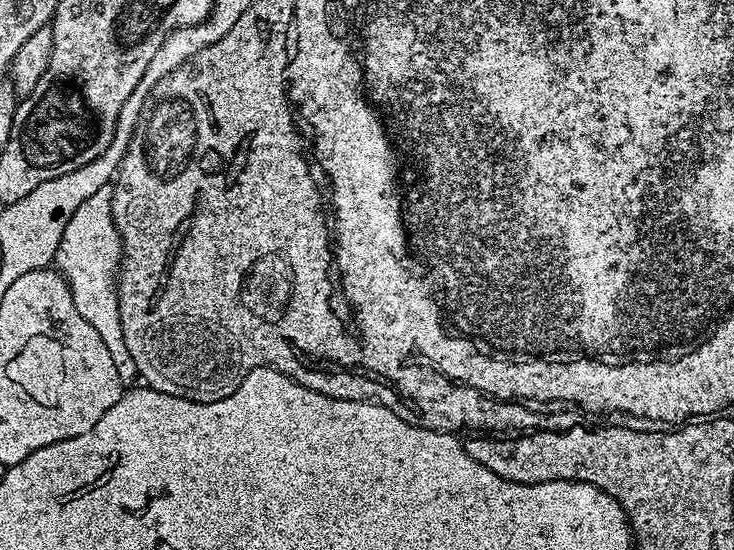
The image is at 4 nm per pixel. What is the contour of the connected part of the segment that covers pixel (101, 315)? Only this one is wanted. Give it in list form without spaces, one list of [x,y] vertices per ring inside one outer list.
[[[106,187],[98,190],[98,194],[90,194],[90,198],[86,198],[86,202],[82,202],[82,206],[74,210],[74,218],[66,222],[66,230],[56,251],[54,264],[70,286],[70,294],[76,299],[78,314],[82,314],[82,318],[86,318],[86,322],[90,322],[90,326],[98,330],[102,342],[106,342],[106,350],[110,350],[114,366],[118,366],[121,385],[132,386],[137,383],[138,373],[134,358],[130,358],[130,350],[126,350],[126,338],[122,338],[118,284],[114,279],[123,254],[124,244],[120,241],[118,226],[114,226],[112,188]]]

